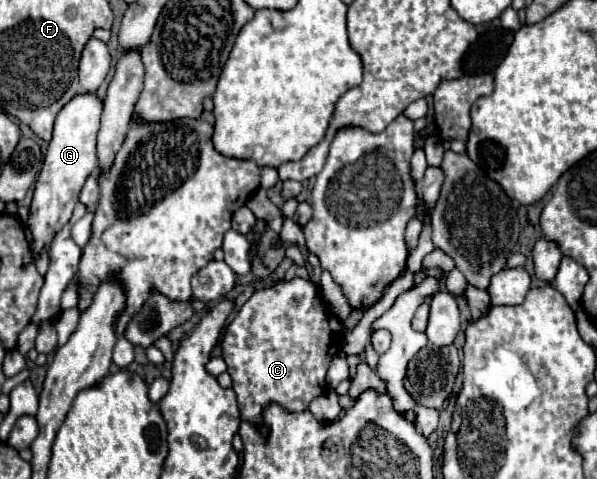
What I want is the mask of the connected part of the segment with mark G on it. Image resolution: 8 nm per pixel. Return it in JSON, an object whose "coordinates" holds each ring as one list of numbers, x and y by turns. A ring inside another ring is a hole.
{"coordinates":[[82,93,76,99,70,99,54,123,54,137,48,145,42,171,36,179,34,199,30,205,30,217,26,221,26,235,30,249,38,255,44,247,50,245,56,231,60,231,72,217,72,209,78,203,80,189,86,177,96,169,96,133,100,127,102,99,96,93]]}

